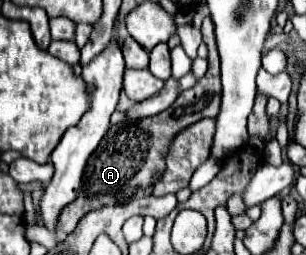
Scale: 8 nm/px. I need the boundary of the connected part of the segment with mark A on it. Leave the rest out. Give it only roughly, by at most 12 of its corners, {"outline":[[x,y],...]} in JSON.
{"outline":[[214,23],[210,67],[160,115],[112,125],[86,163],[80,195],[58,217],[70,235],[104,205],[150,195],[172,139],[218,115]]}

